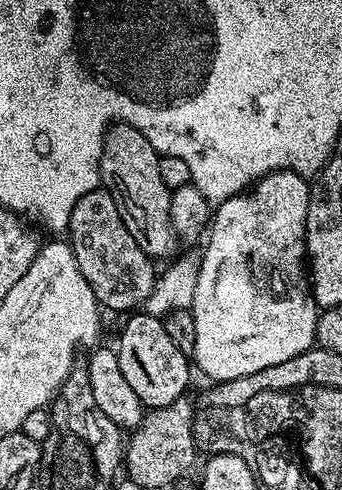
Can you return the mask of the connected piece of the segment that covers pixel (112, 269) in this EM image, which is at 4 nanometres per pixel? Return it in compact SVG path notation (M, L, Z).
M97 187L91 194L83 194L83 198L75 202L67 240L73 246L75 262L79 262L83 278L87 278L87 286L91 286L102 309L129 314L144 305L147 294L151 294L153 289L154 261L146 252L139 250L139 242L131 238L131 230L127 230L115 198L104 187Z

